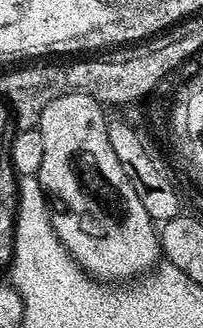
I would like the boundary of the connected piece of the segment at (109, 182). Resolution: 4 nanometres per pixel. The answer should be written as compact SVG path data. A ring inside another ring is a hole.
M72 91L51 99L43 107L39 126L43 135L43 163L39 163L36 179L51 206L53 229L69 256L90 277L102 283L121 283L158 264L162 256L161 242L155 222L147 215L143 203L139 203L139 195L135 195L135 187L131 187L131 179L123 171L123 163L115 159L115 151L107 139L109 121L101 109L104 109L102 102L91 95Z

